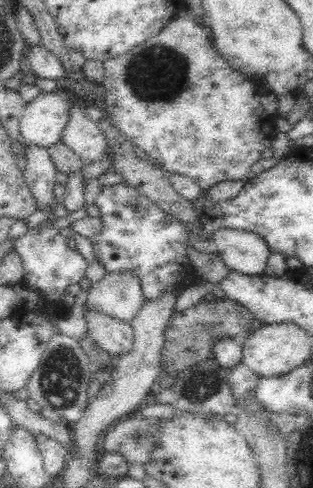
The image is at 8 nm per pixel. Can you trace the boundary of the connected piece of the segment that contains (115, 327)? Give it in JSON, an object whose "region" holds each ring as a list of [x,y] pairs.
{"region":[[[84,311],[87,320],[88,337],[97,347],[110,356],[123,356],[131,351],[134,344],[134,331],[129,323],[122,323],[109,315],[98,315],[93,311]]]}

